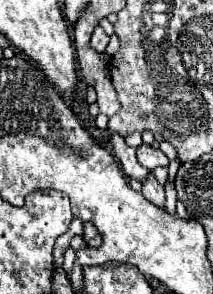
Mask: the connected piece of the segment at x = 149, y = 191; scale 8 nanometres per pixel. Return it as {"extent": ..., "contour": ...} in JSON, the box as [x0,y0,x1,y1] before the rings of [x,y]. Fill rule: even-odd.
{"extent":[141,172,165,208],"contour":[[[149,172],[149,176],[147,176],[147,180],[143,182],[143,190],[141,190],[141,194],[143,194],[149,202],[153,202],[155,206],[165,208],[165,188],[153,178],[151,172]]]}

